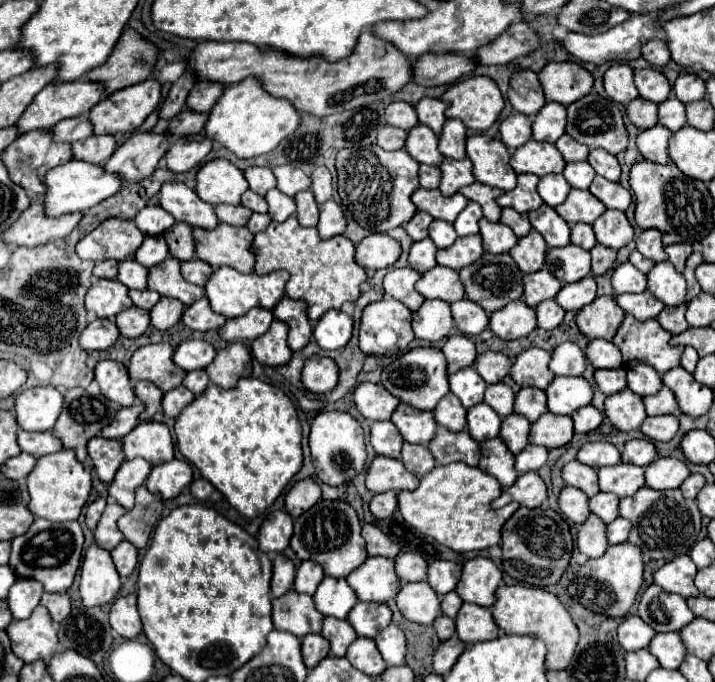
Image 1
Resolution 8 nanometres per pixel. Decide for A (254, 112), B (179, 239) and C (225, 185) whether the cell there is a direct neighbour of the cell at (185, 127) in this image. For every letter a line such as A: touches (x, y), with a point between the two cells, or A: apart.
A: touches (205, 123)
B: apart
C: apart

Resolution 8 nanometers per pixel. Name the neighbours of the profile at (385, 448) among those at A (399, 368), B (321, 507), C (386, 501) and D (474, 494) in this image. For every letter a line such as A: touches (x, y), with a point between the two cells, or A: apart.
A: apart
B: apart
C: apart
D: apart

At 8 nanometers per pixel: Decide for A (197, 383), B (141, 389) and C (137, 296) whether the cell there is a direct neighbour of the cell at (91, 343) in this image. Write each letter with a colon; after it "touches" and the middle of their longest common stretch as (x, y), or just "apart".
A: apart
B: apart
C: apart

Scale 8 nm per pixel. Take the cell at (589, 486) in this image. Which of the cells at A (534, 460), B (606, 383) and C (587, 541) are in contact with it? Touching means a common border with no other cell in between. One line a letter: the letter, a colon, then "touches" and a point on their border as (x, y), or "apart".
A: apart
B: apart
C: apart

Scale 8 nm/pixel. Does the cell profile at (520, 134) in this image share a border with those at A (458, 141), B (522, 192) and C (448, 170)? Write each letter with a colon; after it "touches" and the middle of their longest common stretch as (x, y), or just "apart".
A: apart
B: apart
C: apart

